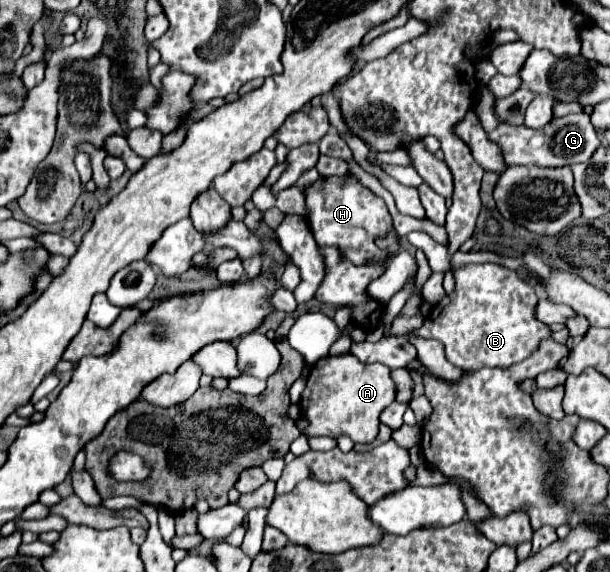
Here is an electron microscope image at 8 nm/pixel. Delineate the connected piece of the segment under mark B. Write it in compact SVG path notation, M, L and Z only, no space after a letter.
M484 263L458 267L454 277L456 289L432 307L422 327L412 331L414 337L440 341L452 365L470 371L484 367L506 369L528 359L540 347L540 341L552 337L550 327L536 317L538 295L534 285L520 279L518 273Z

